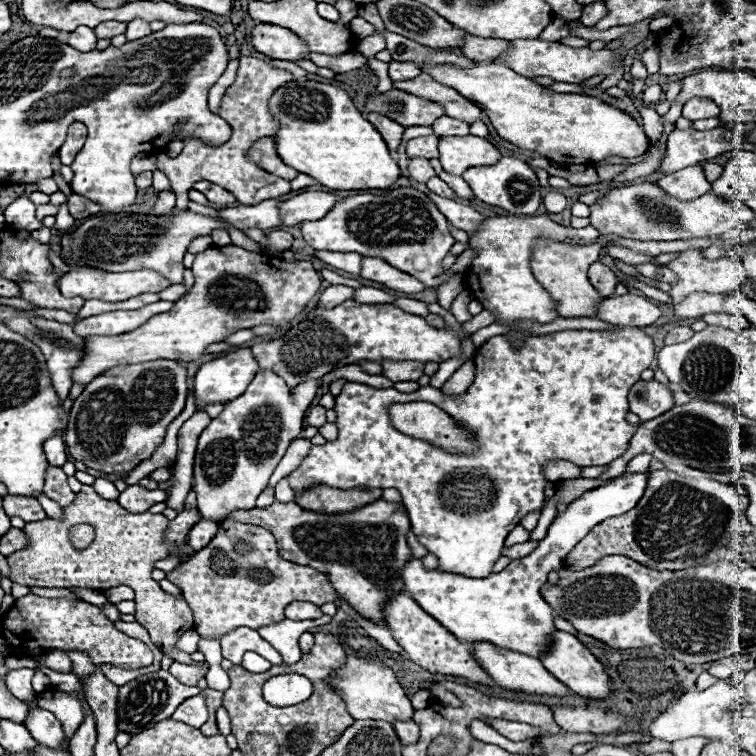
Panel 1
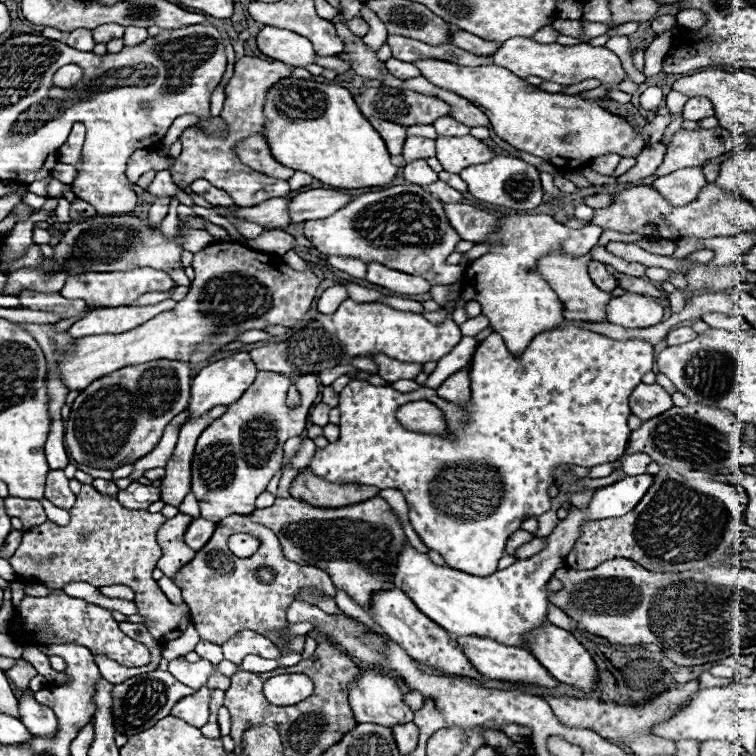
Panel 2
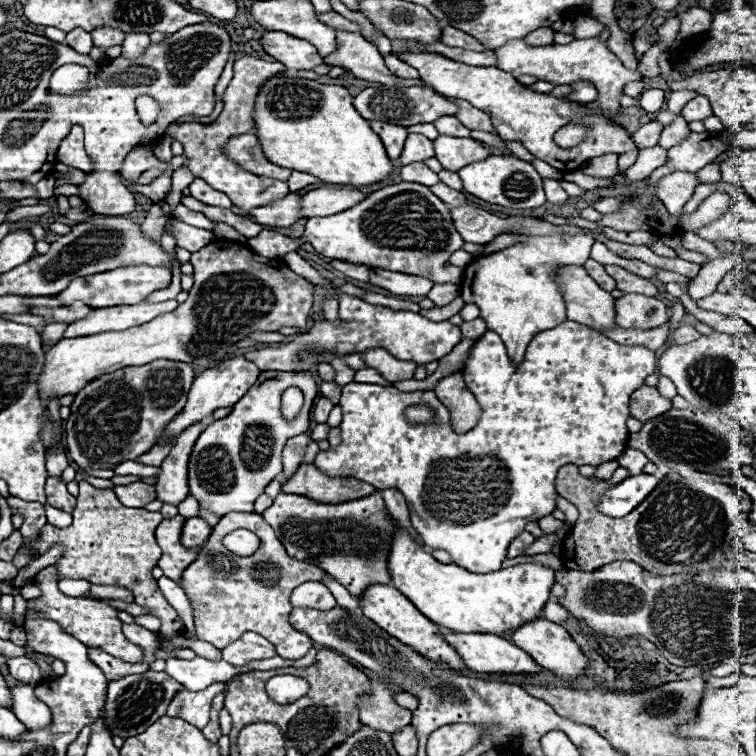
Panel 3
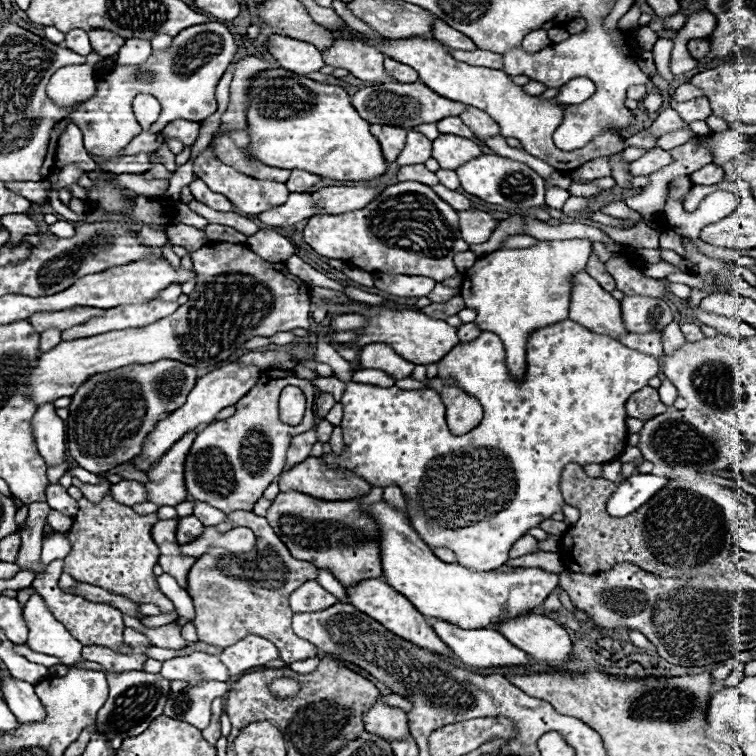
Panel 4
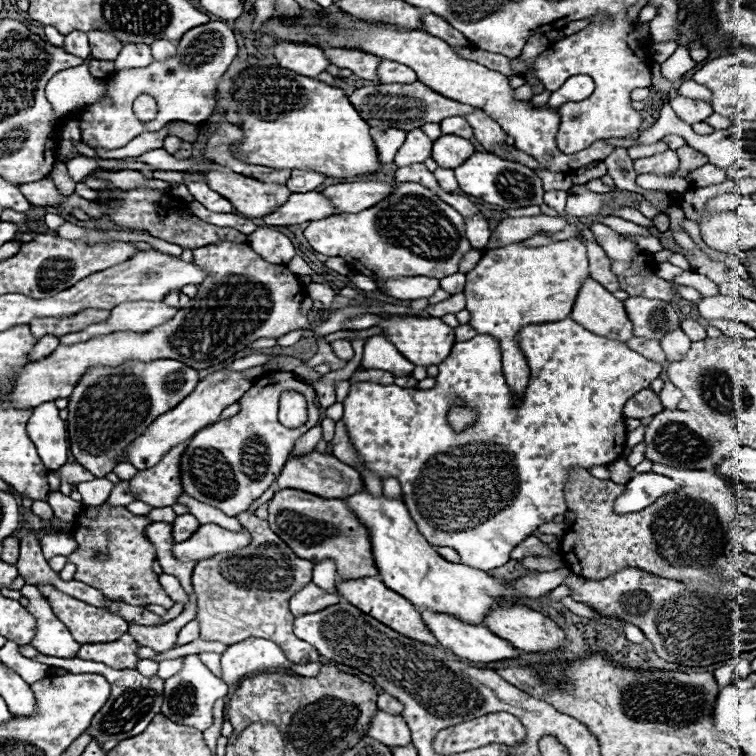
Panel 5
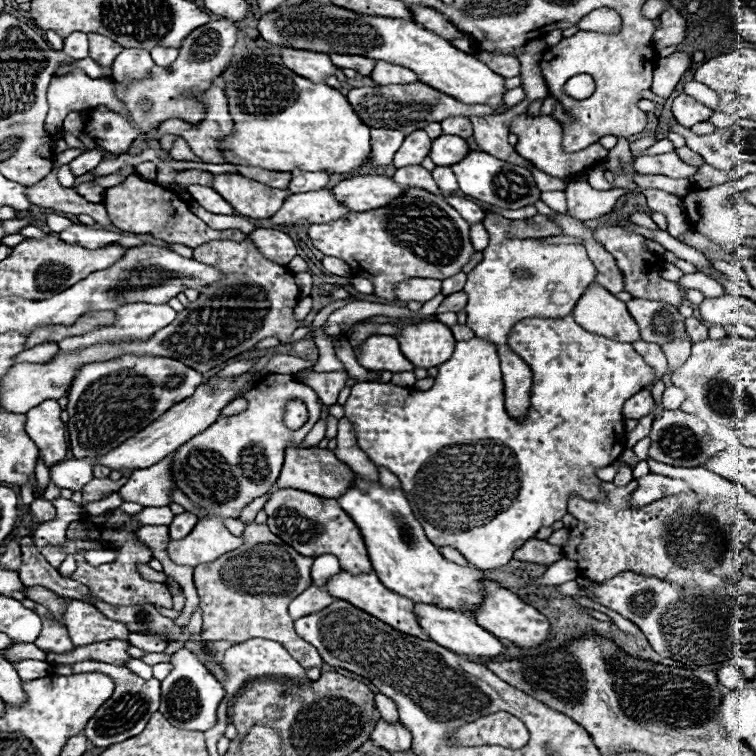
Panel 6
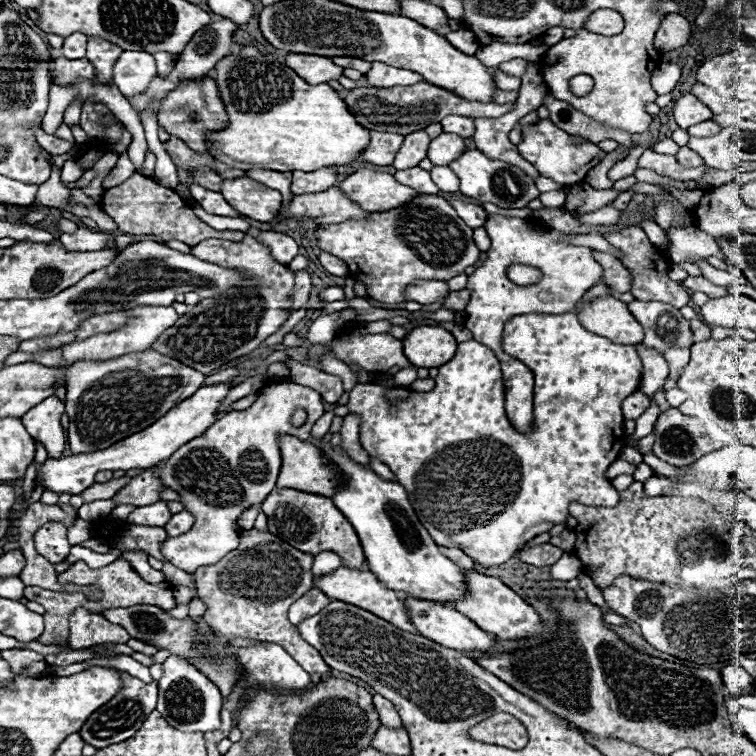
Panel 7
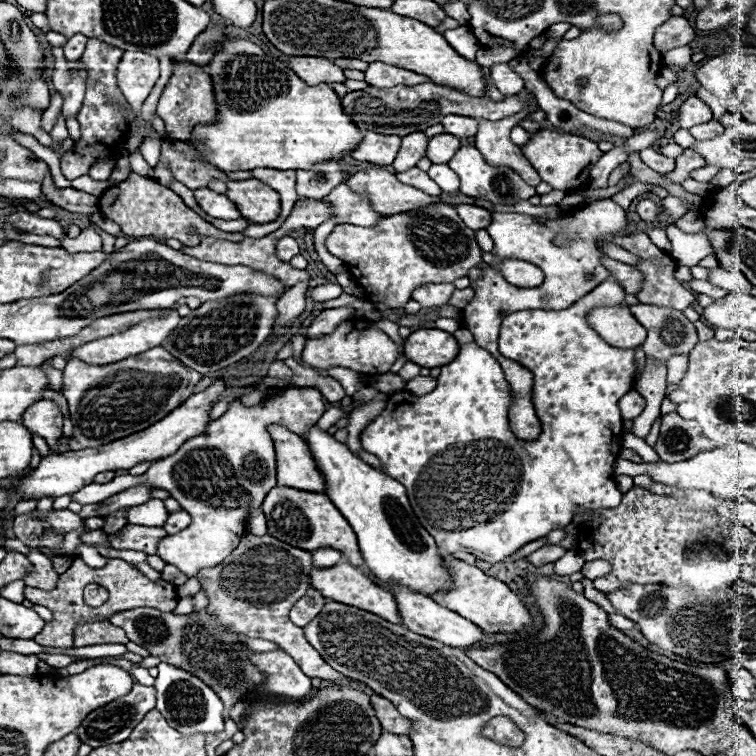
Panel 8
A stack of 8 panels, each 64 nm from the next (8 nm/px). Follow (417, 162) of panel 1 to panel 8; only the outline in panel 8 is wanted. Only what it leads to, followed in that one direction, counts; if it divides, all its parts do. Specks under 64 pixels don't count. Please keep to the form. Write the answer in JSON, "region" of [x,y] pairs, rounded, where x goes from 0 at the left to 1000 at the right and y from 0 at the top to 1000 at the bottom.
{"region":[[[542,222],[542,225],[524,229],[524,233],[534,243],[549,247],[566,258],[582,259],[585,257],[579,243],[574,238],[569,238],[566,230],[556,222]]]}

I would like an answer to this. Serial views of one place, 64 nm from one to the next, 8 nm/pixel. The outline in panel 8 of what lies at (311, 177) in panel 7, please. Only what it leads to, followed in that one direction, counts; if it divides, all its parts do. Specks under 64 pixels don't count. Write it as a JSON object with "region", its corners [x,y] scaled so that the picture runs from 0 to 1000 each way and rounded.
{"region":[[[444,212],[415,217],[413,225],[392,225],[392,254],[399,262],[429,262],[452,241],[455,228]]]}

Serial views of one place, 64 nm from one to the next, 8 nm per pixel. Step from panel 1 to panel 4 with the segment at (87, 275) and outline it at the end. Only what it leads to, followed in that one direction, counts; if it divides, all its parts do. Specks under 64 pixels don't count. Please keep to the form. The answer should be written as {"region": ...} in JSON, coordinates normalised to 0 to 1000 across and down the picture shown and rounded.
{"region":[[[217,341],[206,344],[206,347],[193,347],[193,344],[183,344],[177,349],[167,349],[167,352],[153,352],[148,357],[132,360],[132,362],[119,362],[111,365],[106,370],[101,370],[101,376],[95,376],[93,381],[87,381],[85,386],[69,389],[63,394],[53,394],[53,410],[58,413],[74,413],[74,410],[90,410],[98,405],[124,405],[124,407],[151,407],[151,405],[161,405],[161,402],[185,402],[193,397],[204,397],[206,389],[217,381],[222,381],[225,376],[235,373],[243,376],[249,368],[257,368],[259,362],[254,357],[230,357]]]}

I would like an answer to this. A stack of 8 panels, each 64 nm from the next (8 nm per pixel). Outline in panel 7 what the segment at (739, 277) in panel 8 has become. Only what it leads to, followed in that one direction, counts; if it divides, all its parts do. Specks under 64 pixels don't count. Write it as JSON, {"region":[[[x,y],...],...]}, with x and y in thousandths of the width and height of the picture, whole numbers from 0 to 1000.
{"region":[[[923,341],[923,344],[915,344],[915,347],[918,347],[921,352],[926,352],[929,362],[931,362],[939,373],[944,373],[944,376],[950,376],[950,378],[963,381],[963,378],[968,378],[968,376],[987,376],[987,368],[974,368],[974,365],[966,362],[966,360],[950,357],[950,354],[939,352],[939,349],[934,347],[934,341]]]}

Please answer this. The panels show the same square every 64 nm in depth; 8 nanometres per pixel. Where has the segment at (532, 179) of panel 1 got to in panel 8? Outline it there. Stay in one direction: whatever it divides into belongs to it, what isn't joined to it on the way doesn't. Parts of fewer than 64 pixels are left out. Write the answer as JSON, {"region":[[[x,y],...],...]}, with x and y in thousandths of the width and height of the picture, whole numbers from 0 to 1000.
{"region":[[[611,193],[601,204],[601,209],[593,214],[593,220],[608,233],[608,254],[616,259],[638,262],[638,265],[646,265],[651,270],[664,270],[664,272],[677,272],[709,259],[709,249],[696,243],[683,228],[677,228],[677,222],[648,220],[627,193]]]}

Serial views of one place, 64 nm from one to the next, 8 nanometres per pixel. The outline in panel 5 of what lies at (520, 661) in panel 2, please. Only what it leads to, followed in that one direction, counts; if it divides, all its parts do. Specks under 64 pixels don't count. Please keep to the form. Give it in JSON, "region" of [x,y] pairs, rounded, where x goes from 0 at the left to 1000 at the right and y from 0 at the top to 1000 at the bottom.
{"region":[[[558,810],[558,817],[563,823],[563,828],[569,831],[569,836],[577,841],[577,847],[598,860],[606,870],[616,873],[616,876],[659,876],[659,873],[675,873],[675,870],[685,870],[688,868],[688,860],[680,857],[675,849],[669,849],[667,844],[656,841],[651,833],[646,833],[643,828],[619,828],[598,815],[590,815],[590,812],[577,812],[577,810]]]}

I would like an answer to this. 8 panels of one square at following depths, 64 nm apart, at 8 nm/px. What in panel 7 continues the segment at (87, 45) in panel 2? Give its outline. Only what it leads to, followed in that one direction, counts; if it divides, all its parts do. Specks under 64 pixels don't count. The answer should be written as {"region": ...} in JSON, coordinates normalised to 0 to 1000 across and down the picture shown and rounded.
{"region":[[[98,42],[95,48],[90,48],[85,53],[85,61],[82,61],[85,77],[103,79],[103,77],[111,77],[111,69],[114,69],[114,48],[111,45]]]}

